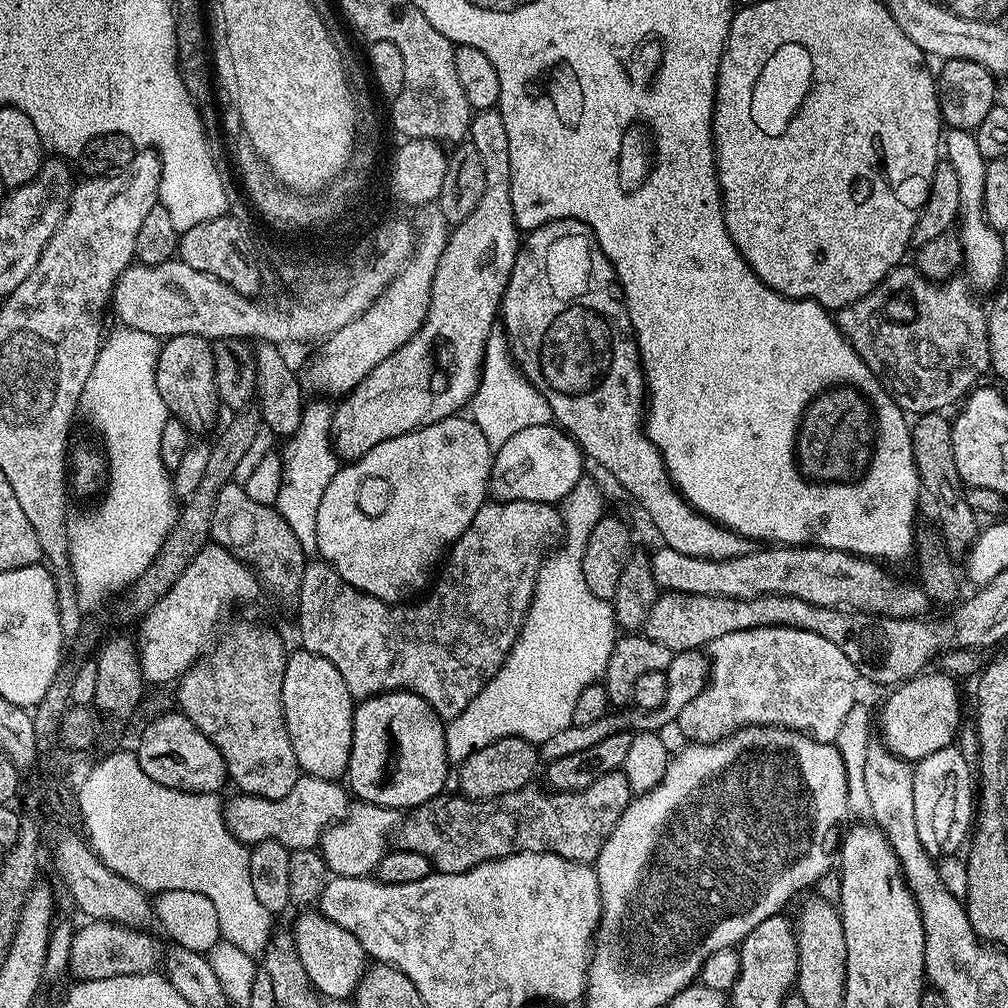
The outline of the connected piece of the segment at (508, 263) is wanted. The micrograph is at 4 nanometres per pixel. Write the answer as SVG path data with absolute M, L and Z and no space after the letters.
M487 108L484 112L476 112L473 115L472 123L468 125L468 136L470 143L478 150L478 154L482 154L482 166L486 170L486 190L482 190L482 199L479 200L478 206L474 206L474 214L470 214L470 218L466 218L461 224L455 225L448 233L448 241L445 244L445 249L442 250L441 261L438 262L438 268L434 273L432 299L429 302L428 317L424 324L396 353L390 354L385 361L378 363L378 366L370 370L364 380L341 399L344 401L340 405L335 405L332 413L331 444L333 452L341 461L357 460L365 456L374 446L378 446L390 438L398 438L402 434L412 432L415 428L425 428L438 423L440 420L445 420L448 416L457 415L461 410L469 407L472 395L476 393L476 387L480 385L480 368L484 365L486 338L497 323L498 313L504 302L504 291L508 289L510 274L514 270L516 256L520 253L522 233L516 226L514 206L510 198L510 178L512 177L510 174L510 138L506 138L506 122L502 122L502 114L496 108Z

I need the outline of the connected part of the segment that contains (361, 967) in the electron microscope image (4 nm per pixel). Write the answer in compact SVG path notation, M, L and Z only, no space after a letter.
M304 910L299 915L296 925L291 925L290 931L298 950L298 958L313 989L328 1000L348 1000L355 997L356 987L364 977L364 971L370 967L370 957L364 951L362 942L358 942L358 938L354 938L350 930L342 930L342 926L330 922L330 918L323 916L319 910Z

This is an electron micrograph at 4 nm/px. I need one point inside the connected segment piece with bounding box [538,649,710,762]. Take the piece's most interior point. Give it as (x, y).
(687, 675)

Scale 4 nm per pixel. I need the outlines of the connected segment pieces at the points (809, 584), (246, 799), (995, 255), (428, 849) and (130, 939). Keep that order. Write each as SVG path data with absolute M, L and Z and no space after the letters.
M660 546L660 549L657 550L656 553L651 553L650 559L652 562L652 573L654 574L654 578L656 579L656 584L660 590L664 592L680 592L683 596L721 596L722 598L730 598L731 600L756 600L759 596L789 596L790 598L798 598L801 599L802 602L810 602L814 606L826 606L827 608L839 608L841 610L855 610L857 612L866 612L869 614L879 614L884 618L920 618L925 615L924 612L930 608L930 603L927 598L927 594L923 592L921 585L919 583L913 582L913 584L903 584L900 580L895 580L894 577L891 576L890 573L887 572L887 567L881 566L877 561L869 560L863 556L851 556L849 552L839 552L838 550L834 550L833 548L814 548L811 546L764 546L761 552L755 552L755 550L749 550L744 553L743 556L735 556L734 558L730 558L729 560L707 560L706 558L694 558L690 554L678 554L678 550L674 550L673 548L667 546Z
M301 774L286 798L271 800L236 794L232 801L224 804L224 821L230 834L249 846L273 840L282 842L289 850L316 848L320 837L348 815L349 807L350 792L343 783Z
M948 128L943 133L942 152L947 164L954 170L954 174L958 174L958 194L960 195L958 235L964 255L963 271L973 289L979 290L981 293L983 293L982 291L991 293L1001 283L1001 281L999 282L1000 275L1004 272L1005 237L1001 233L995 232L984 216L984 191L986 190L988 161L984 160L982 153L979 152L975 135L957 128Z
M620 770L597 776L589 788L582 788L579 792L557 792L536 787L519 788L493 800L469 800L459 794L435 796L403 817L394 836L395 843L398 842L400 848L414 850L414 854L422 854L422 858L432 863L435 871L446 874L470 872L474 866L485 864L487 860L501 860L504 856L517 856L520 852L549 852L576 864L592 864L614 830L618 818L622 818L634 799L633 790Z
M88 920L81 928L77 927L70 942L70 956L68 958L68 972L76 975L77 981L82 980L119 980L126 974L139 972L155 972L162 964L162 948L155 940L147 936L144 930L123 928L120 924L111 924L108 920Z

